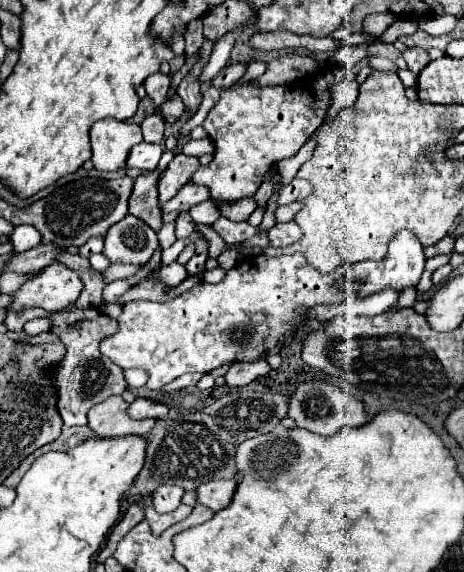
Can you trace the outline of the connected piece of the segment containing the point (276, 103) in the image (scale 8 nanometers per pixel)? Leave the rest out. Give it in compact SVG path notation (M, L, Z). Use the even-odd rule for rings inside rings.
M342 68L320 70L313 81L307 81L307 93L299 93L297 87L283 85L259 89L249 83L223 91L219 103L203 121L203 129L215 143L215 157L207 167L199 167L191 181L209 187L211 199L215 201L237 201L255 195L271 163L293 157L317 127L321 127L331 105L329 89L335 82L343 80L346 73L347 77L353 77L351 71Z

